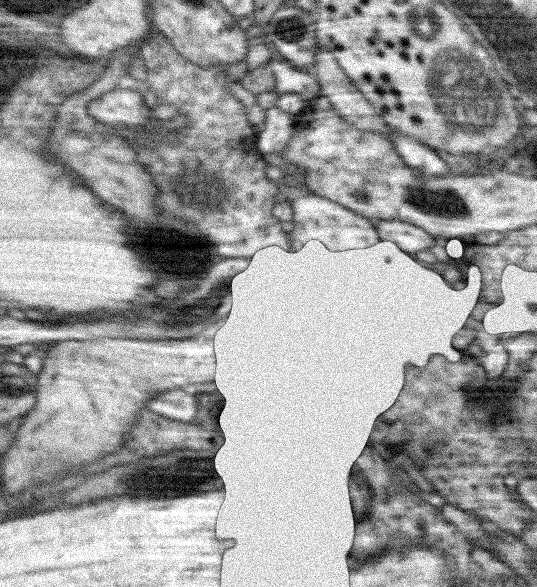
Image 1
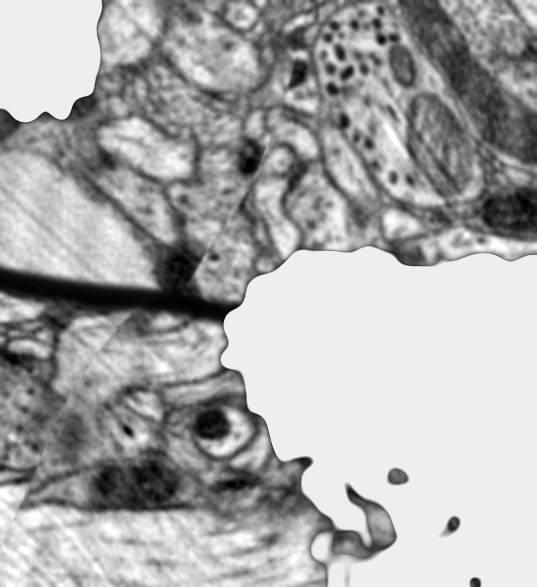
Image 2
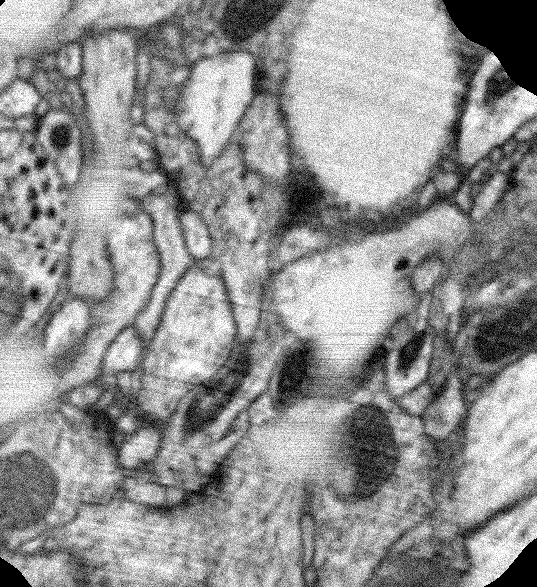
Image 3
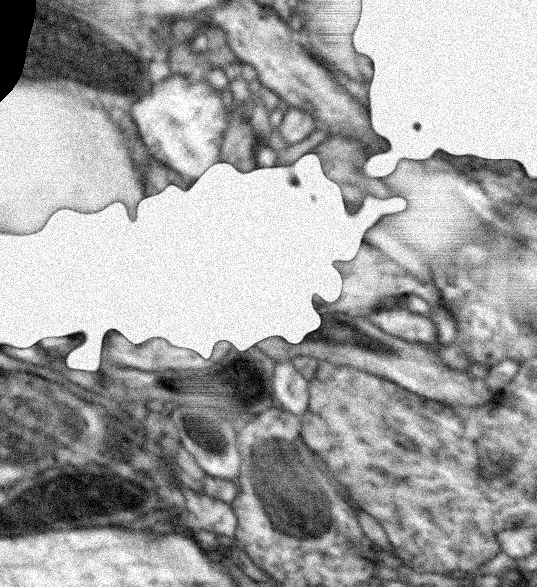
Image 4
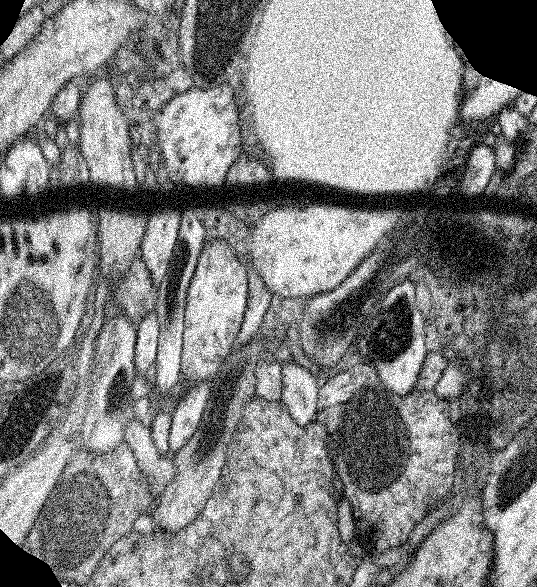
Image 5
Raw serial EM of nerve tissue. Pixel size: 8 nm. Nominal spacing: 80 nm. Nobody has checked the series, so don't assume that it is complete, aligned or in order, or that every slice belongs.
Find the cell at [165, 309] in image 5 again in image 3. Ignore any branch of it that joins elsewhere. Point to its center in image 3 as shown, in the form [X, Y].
[170, 235]

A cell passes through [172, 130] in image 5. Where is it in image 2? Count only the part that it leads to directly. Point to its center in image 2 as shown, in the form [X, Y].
[139, 143]

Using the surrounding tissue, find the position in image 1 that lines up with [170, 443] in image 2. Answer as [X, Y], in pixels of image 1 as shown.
[193, 436]

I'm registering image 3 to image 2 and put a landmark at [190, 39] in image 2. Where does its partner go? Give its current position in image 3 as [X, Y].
[107, 42]

